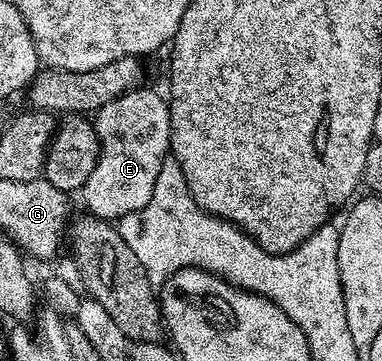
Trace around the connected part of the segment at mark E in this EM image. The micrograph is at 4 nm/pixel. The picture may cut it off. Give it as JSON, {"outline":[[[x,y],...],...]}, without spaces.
{"outline":[[[137,89],[128,91],[122,97],[102,105],[102,109],[95,112],[94,126],[96,136],[100,141],[100,156],[96,162],[94,173],[86,177],[86,185],[82,189],[87,214],[98,219],[118,221],[126,217],[126,213],[134,213],[150,201],[150,193],[154,193],[154,181],[158,181],[158,169],[162,169],[162,161],[169,158],[172,145],[172,126],[168,112],[168,99],[160,96],[156,91]]]}

